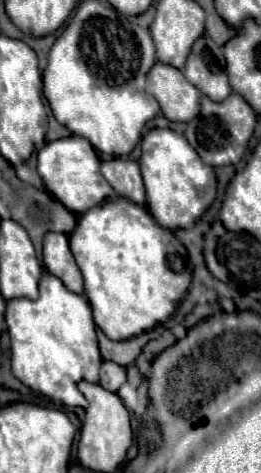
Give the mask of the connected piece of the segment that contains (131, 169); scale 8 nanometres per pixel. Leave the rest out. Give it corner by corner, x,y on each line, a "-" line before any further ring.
112,159
112,161
102,161
100,165
100,173
102,177
112,185
112,189
138,203
138,205
144,205
144,183
142,183
142,177
140,177
140,167
136,161
132,159

